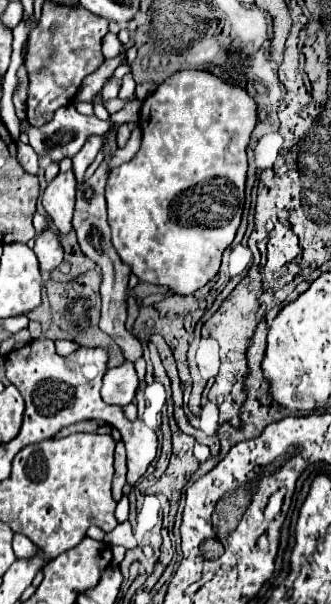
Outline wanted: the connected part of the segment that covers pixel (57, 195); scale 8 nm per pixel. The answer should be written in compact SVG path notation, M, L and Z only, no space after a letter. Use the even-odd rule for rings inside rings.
M59 171L59 175L47 185L47 189L43 191L41 203L47 211L47 215L51 217L51 221L55 223L55 227L59 229L61 235L71 231L71 217L73 217L73 205L75 205L75 189L77 181L73 171Z

